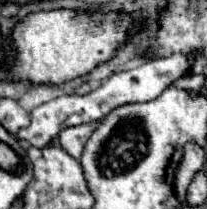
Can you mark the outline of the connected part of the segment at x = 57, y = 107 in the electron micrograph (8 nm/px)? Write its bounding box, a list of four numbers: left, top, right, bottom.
[17,54,191,148]

